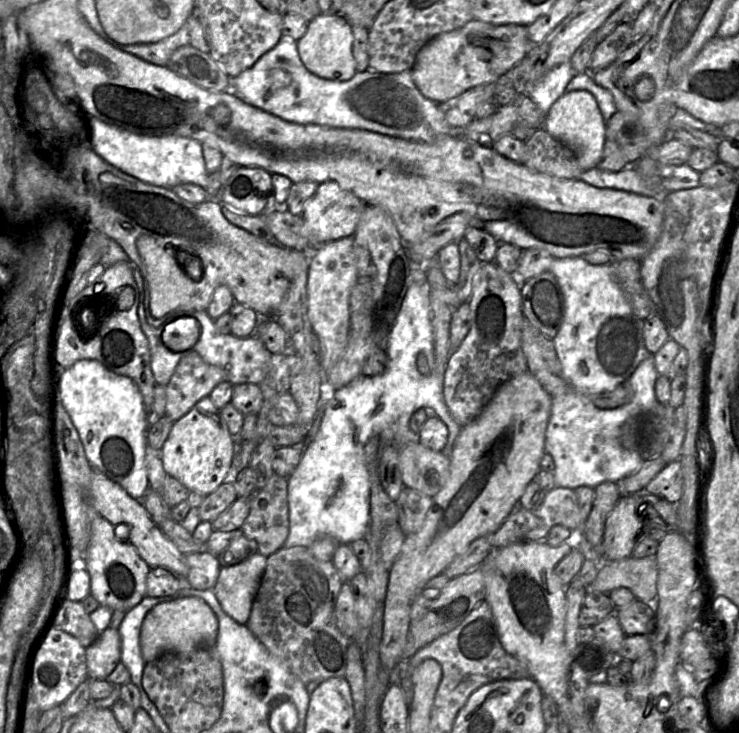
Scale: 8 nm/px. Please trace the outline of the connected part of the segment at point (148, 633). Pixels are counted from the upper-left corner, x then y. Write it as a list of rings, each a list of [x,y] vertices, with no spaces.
[[[189,596],[161,603],[147,613],[141,625],[140,650],[143,661],[154,661],[168,652],[189,655],[199,647],[214,646],[218,627],[216,615],[200,598]]]

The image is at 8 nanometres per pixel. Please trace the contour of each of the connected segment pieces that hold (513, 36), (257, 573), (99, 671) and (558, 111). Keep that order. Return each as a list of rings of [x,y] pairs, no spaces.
[[[473,19],[426,42],[410,69],[412,79],[425,98],[439,104],[472,87],[495,82],[525,57],[529,47],[527,26],[495,25]]]
[[[256,553],[240,564],[221,567],[213,592],[225,613],[240,625],[247,625],[268,557]]]
[[[107,627],[95,642],[85,649],[87,675],[92,680],[106,680],[118,663],[120,663],[121,641],[118,629]]]
[[[586,90],[565,92],[548,110],[543,128],[551,136],[577,152],[582,170],[587,171],[597,167],[603,153],[606,122],[590,92]]]

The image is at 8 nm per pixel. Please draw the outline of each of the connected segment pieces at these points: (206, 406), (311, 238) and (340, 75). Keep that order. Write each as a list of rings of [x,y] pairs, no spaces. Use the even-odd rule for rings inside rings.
[[[209,396],[199,400],[185,415],[176,420],[160,450],[164,471],[191,492],[207,496],[226,479],[234,453],[233,437]]]
[[[335,181],[317,183],[315,193],[308,200],[301,214],[302,236],[313,246],[353,236],[365,206],[363,200]]]
[[[319,13],[308,21],[305,34],[297,40],[297,49],[302,63],[311,73],[328,80],[347,81],[356,73],[352,43],[352,25],[343,16]]]

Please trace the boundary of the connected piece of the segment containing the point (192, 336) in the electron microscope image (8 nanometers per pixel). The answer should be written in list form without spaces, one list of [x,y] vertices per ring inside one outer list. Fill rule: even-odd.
[[[182,316],[168,324],[163,333],[164,345],[173,352],[184,352],[194,347],[199,339],[200,327],[193,317]]]

